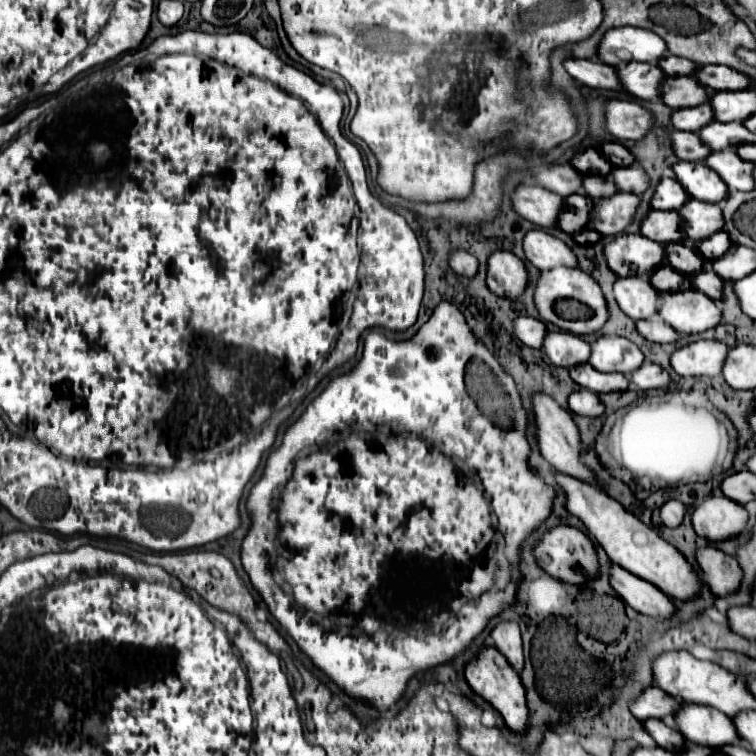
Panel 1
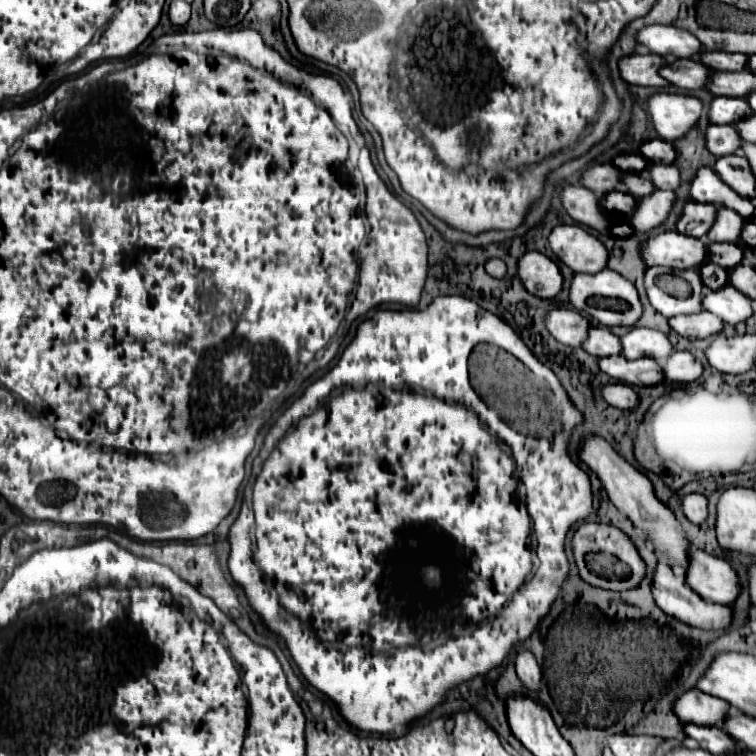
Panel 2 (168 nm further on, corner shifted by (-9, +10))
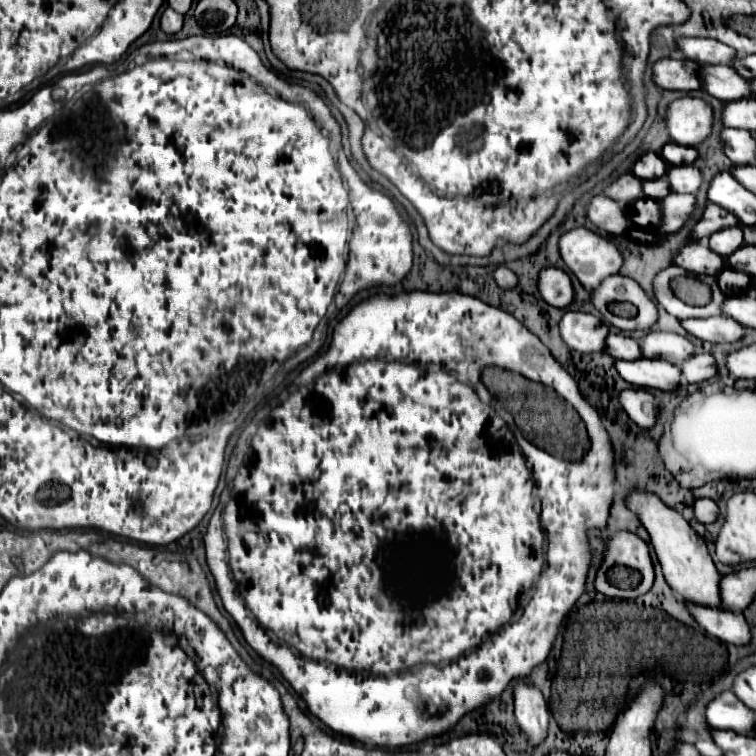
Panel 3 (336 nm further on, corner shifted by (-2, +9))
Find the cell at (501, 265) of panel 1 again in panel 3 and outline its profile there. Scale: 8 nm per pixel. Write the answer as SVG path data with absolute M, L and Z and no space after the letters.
M547 267L541 271L539 291L549 305L559 309L569 307L571 301L575 299L575 291L573 291L569 275L557 267Z

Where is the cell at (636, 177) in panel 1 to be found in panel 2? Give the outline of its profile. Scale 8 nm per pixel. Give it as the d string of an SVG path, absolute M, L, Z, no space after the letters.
M648 164L646 174L654 188L660 190L674 190L680 184L680 172L674 164Z

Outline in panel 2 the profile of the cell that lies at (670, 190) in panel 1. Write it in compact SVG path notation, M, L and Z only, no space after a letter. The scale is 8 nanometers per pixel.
M710 168L696 170L696 174L688 186L688 194L696 202L724 204L724 206L736 210L744 218L750 218L754 212L752 202L748 198L742 198L736 192L732 192Z

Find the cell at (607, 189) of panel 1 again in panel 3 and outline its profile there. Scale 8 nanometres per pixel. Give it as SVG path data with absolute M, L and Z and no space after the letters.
M653 179L653 181L643 181L643 191L647 197L651 199L657 199L657 201L663 201L663 197L671 195L671 189L667 185L667 181L661 179Z

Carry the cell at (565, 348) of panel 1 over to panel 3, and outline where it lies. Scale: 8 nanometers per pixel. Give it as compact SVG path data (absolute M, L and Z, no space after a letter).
M611 333L607 337L607 347L605 351L609 355L613 355L615 359L625 359L625 361L635 361L635 359L643 359L643 351L639 349L639 343L631 337L625 335L615 335Z

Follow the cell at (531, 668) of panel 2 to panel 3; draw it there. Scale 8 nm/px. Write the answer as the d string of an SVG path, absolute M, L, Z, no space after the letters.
M519 681L515 685L515 717L529 745L541 745L545 741L549 707L543 695L525 681Z

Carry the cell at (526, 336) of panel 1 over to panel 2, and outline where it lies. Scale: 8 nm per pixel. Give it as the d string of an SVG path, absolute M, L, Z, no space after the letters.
M564 308L550 310L544 320L546 320L546 330L560 344L566 344L572 348L578 348L584 342L586 332L590 328L588 320L580 316L576 310L564 310Z

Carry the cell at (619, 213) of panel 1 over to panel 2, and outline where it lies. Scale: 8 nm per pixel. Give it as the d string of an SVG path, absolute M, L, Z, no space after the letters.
M654 190L652 194L636 200L636 206L628 218L628 224L640 232L652 230L666 220L672 202L674 202L674 192Z

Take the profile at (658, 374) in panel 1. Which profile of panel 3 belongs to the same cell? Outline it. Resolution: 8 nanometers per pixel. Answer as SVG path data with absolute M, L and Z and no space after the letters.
M709 349L699 351L697 355L693 355L691 359L687 359L681 365L683 371L683 379L689 383L703 383L707 379L713 379L717 375L717 361L711 355Z

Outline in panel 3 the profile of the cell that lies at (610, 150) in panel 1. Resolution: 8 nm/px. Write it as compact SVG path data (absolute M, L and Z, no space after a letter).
M667 143L663 147L661 155L669 165L691 165L699 157L699 151L697 151L697 147L685 147L685 145L677 145L677 143Z

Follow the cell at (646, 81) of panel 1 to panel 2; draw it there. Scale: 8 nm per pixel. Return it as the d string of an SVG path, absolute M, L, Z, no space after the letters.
M680 58L664 64L658 72L666 82L670 82L676 88L696 90L706 86L706 76L710 70L706 70L704 64L694 62L692 58Z

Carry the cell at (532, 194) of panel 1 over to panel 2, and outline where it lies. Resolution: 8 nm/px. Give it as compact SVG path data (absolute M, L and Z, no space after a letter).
M566 184L560 190L560 202L562 202L564 210L568 212L568 216L574 218L576 222L586 224L600 232L608 230L610 222L604 216L604 212L600 210L598 198L590 190L576 186L576 184Z

